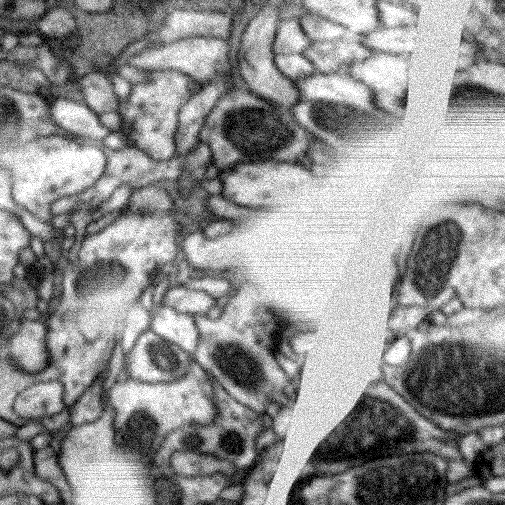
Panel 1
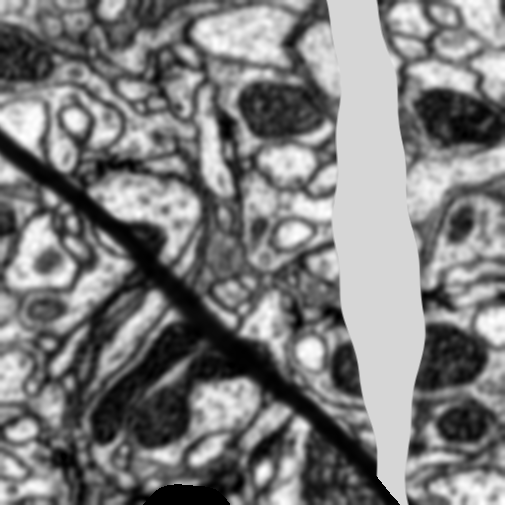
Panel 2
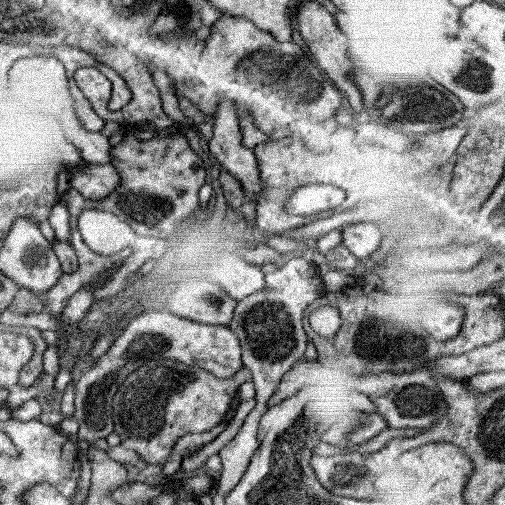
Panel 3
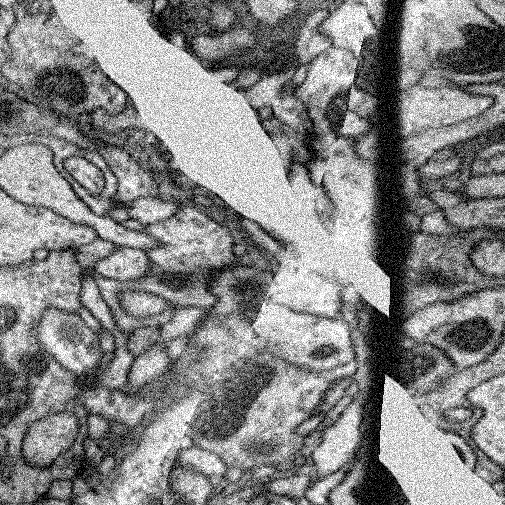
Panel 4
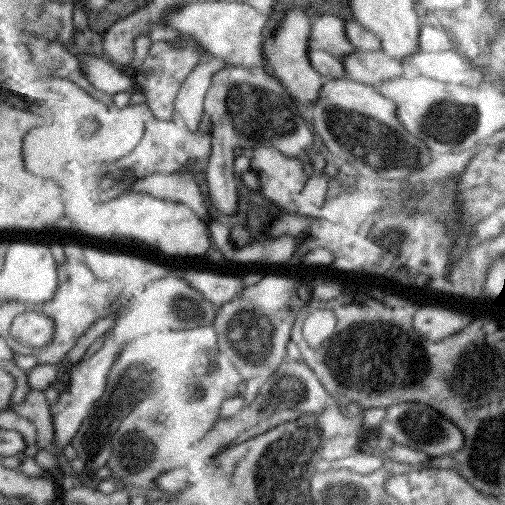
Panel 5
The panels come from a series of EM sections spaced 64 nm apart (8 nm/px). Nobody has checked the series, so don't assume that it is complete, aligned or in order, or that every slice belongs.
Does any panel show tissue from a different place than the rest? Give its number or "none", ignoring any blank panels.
none

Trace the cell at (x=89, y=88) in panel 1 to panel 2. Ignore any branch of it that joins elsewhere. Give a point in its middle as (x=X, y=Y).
(x=133, y=58)

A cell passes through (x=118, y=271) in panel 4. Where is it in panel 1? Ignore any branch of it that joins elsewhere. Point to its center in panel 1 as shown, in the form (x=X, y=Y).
(x=80, y=219)

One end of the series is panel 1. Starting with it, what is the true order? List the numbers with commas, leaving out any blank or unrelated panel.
1, 5, 2, 3, 4

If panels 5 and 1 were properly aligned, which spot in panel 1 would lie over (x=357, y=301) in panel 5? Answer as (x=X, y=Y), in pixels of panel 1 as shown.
(x=425, y=325)

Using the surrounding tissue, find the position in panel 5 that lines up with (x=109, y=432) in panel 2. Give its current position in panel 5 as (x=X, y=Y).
(x=94, y=455)

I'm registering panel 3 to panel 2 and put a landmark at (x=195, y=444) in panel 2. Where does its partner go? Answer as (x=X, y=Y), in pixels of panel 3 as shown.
(x=171, y=442)

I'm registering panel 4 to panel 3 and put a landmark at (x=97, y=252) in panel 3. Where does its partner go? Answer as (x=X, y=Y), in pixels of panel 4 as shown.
(x=135, y=323)

